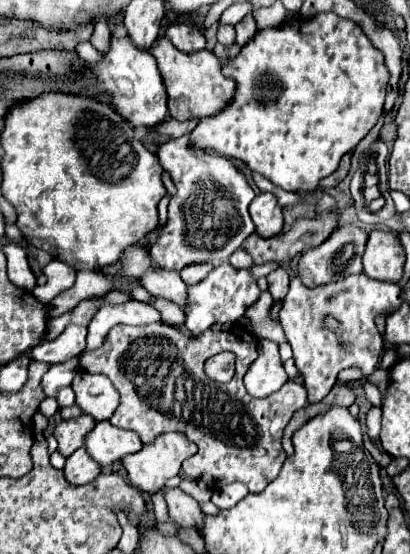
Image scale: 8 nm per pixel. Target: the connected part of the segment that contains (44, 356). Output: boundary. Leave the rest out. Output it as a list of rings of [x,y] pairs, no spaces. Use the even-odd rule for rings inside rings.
[[[70,324],[56,340],[52,340],[52,342],[42,340],[34,348],[26,350],[24,356],[28,356],[34,362],[48,362],[48,364],[66,362],[74,356],[80,356],[80,352],[84,352],[86,334],[88,334],[88,330],[84,326]]]

